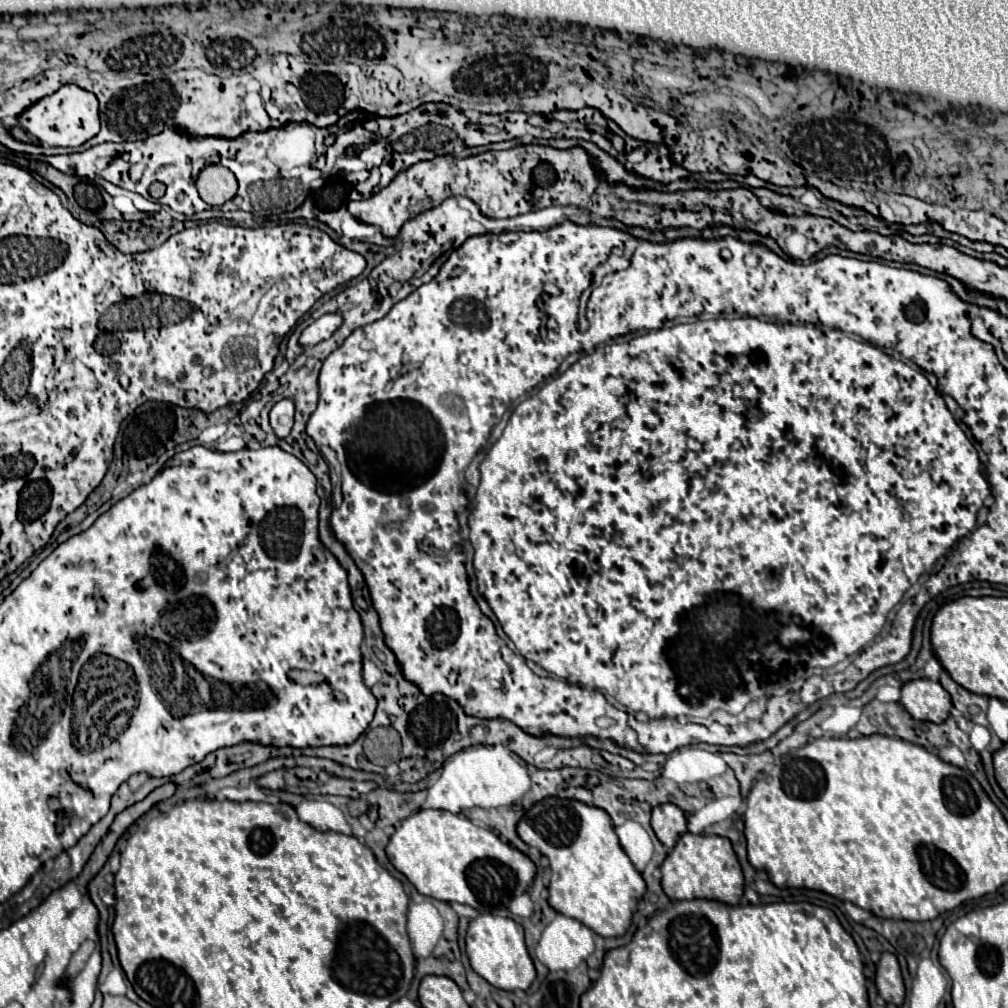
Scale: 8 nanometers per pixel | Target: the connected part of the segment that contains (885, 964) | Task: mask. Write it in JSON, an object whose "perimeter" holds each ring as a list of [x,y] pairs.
{"perimeter":[[[891,952],[881,954],[881,960],[877,962],[875,984],[877,984],[877,990],[879,990],[879,994],[883,996],[885,1002],[891,1002],[895,1006],[903,1004],[905,986],[903,986],[899,962]]]}

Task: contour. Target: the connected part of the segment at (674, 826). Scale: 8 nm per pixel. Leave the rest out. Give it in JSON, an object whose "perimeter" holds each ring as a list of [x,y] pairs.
{"perimeter":[[[667,802],[667,804],[659,804],[653,808],[651,828],[667,848],[673,848],[679,836],[687,832],[687,820],[679,806]]]}

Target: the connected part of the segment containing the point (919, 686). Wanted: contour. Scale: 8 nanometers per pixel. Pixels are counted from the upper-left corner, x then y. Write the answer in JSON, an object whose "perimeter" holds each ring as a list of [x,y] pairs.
{"perimeter":[[[929,678],[909,680],[901,686],[901,704],[915,720],[929,720],[941,724],[951,710],[949,692]]]}

